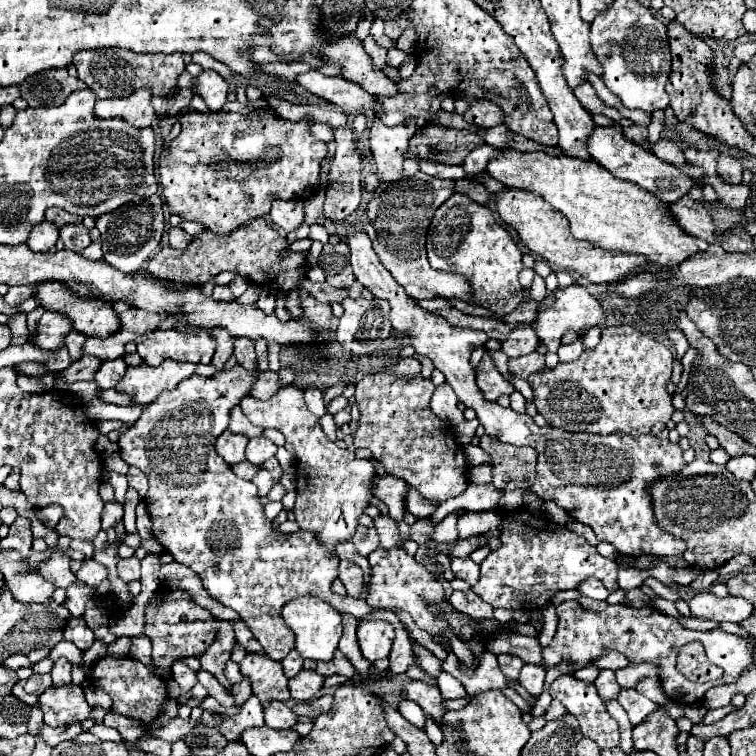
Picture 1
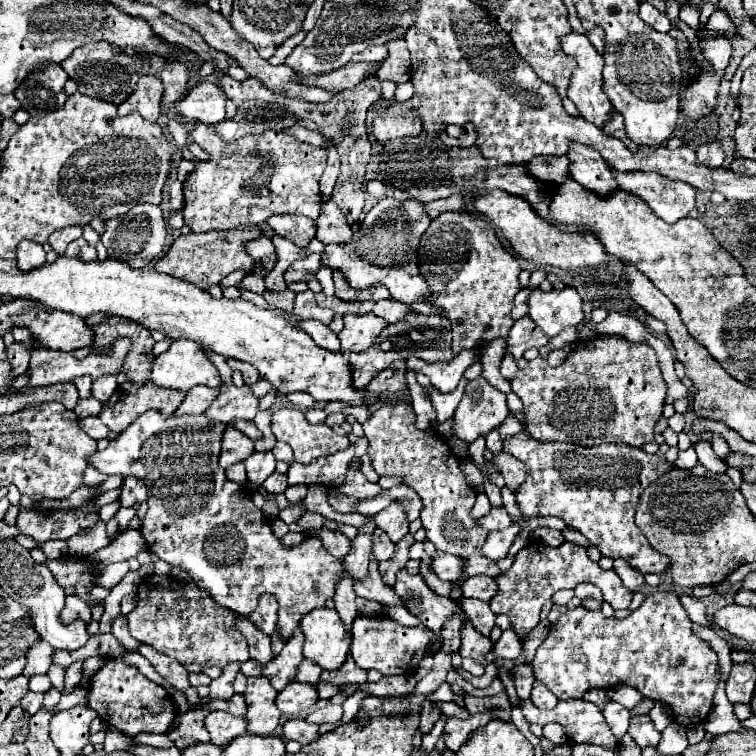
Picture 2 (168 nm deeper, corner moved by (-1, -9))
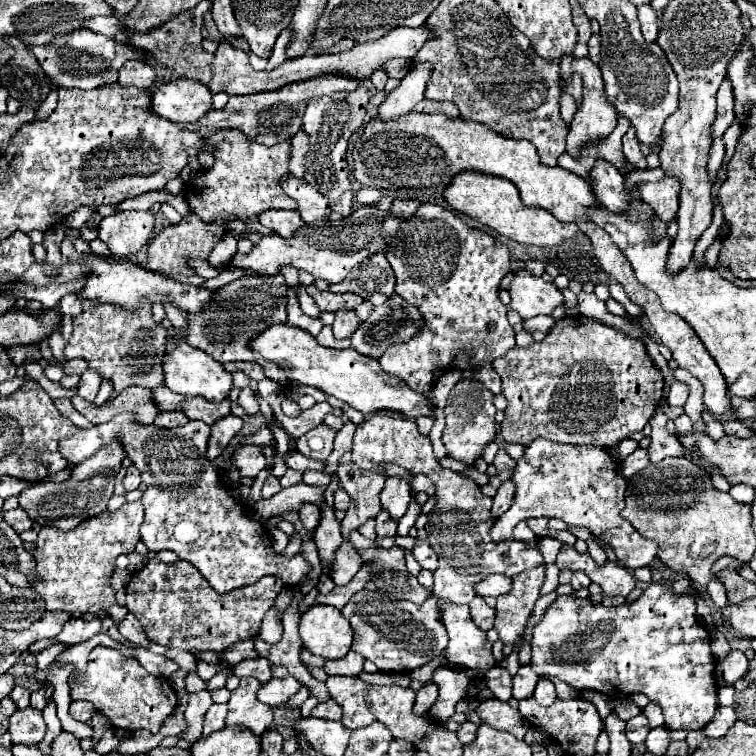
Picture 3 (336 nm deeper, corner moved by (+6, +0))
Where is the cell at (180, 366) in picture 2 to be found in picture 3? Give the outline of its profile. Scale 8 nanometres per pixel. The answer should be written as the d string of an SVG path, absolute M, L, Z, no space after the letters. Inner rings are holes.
M175 338L167 340L167 360L163 364L163 370L165 386L179 394L195 394L207 398L209 402L221 402L233 390L233 376L223 368L223 364L213 360L209 354L191 348L189 344L175 342Z

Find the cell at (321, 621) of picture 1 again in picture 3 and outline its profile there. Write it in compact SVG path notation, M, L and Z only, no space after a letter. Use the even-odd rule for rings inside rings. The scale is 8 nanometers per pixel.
M311 606L299 624L303 646L323 658L343 658L353 644L353 628L333 606Z

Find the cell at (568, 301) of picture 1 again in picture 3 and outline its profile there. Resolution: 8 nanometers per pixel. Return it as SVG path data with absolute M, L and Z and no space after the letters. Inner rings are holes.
M527 270L515 272L515 278L509 284L509 294L511 308L517 310L523 320L539 314L551 314L555 306L565 302L561 290L553 282L545 282Z

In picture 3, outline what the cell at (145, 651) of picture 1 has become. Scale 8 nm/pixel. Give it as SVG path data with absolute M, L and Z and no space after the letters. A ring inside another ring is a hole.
M127 502L119 510L103 510L99 516L83 520L77 528L73 530L59 530L55 526L41 526L39 538L35 544L35 550L31 552L37 570L35 570L35 580L33 586L35 590L45 598L47 610L61 610L61 612L71 612L71 614L85 614L93 612L97 614L99 610L105 610L117 624L123 620L127 614L127 608L119 606L115 601L115 590L111 588L111 574L115 572L115 558L119 554L131 554L135 550L135 544L139 542L139 526L143 522L143 504L141 502Z

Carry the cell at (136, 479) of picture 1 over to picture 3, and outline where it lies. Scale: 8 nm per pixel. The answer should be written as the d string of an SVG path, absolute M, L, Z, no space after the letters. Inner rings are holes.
M129 466L129 468L127 468L127 474L125 474L123 484L125 484L125 490L127 490L127 492L139 488L139 484L141 484L141 476L139 476L139 470L137 470L135 466Z

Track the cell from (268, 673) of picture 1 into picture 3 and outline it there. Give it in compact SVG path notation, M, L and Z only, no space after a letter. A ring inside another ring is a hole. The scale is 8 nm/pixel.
M241 678L241 684L237 690L231 692L229 698L229 714L225 724L227 726L243 726L255 736L261 736L267 728L273 724L273 708L267 704L261 704L255 698L255 692L261 688L259 680Z

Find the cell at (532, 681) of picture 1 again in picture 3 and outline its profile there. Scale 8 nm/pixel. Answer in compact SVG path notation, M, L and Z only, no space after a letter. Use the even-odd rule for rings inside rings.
M539 678L533 698L535 698L541 706L551 706L551 704L557 700L557 694L555 694L555 686L553 686L553 682L547 680L547 678Z

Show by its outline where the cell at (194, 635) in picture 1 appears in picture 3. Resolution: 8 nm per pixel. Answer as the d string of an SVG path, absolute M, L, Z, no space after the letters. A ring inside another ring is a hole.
M151 558L131 576L125 590L127 610L135 614L153 644L197 652L223 652L235 642L257 636L265 612L283 590L283 580L279 580L279 576L265 576L255 584L219 594L203 580L201 572L185 560L165 564L159 558Z

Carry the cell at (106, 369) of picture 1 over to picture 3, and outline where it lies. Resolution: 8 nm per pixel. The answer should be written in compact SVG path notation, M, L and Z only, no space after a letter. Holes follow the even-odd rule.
M85 370L83 376L81 376L81 382L79 382L79 386L77 386L77 394L79 394L81 398L93 402L95 396L97 396L97 392L99 392L99 386L101 386L99 376L95 376L95 372L91 372L91 370Z

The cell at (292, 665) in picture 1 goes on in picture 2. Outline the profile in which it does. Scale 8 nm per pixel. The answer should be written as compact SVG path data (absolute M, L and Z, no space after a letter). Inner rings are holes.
M296 629L294 637L290 637L290 641L286 641L284 649L280 651L278 657L274 657L274 661L270 661L268 665L264 665L264 677L270 679L272 687L276 691L282 691L288 683L294 681L296 673L298 673L298 665L302 663L302 631Z

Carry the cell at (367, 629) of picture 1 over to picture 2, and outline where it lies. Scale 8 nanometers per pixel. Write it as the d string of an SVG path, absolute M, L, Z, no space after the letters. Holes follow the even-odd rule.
M358 617L352 625L352 657L356 665L362 669L376 669L382 675L402 675L410 673L418 667L420 659L426 655L428 643L434 641L438 649L440 647L440 637L432 635L426 627L404 627L388 617Z

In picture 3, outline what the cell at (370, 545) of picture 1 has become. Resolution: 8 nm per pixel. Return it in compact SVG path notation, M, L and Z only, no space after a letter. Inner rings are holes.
M385 510L377 514L377 536L397 536L397 520L391 520Z

